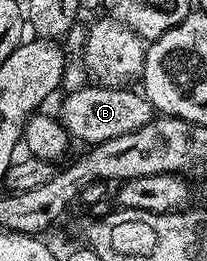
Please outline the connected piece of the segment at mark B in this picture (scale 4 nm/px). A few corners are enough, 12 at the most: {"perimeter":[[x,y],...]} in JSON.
{"perimeter":[[80,87],[60,121],[86,146],[148,126],[156,113],[133,87]]}

